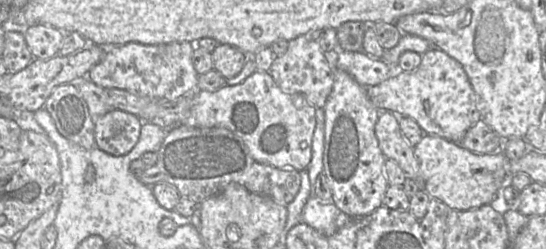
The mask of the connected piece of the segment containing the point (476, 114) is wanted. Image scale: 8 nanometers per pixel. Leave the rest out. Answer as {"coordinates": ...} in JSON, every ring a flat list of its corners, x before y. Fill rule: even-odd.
{"coordinates":[[437,47,422,55,416,69,404,72,392,70,392,76,388,79,367,87,367,94,377,109,412,118,425,135,438,136,455,143,459,143,467,130,481,120,478,96,462,65]]}

